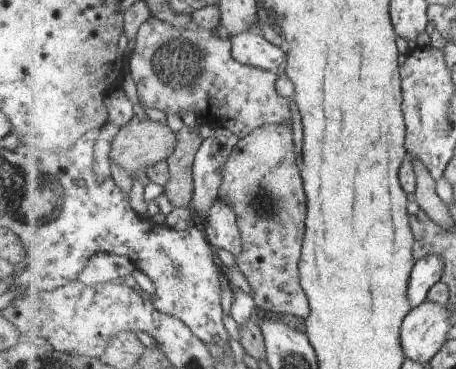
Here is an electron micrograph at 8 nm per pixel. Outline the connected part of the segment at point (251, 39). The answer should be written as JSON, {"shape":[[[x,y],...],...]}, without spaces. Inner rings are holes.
{"shape":[[[247,31],[231,36],[232,54],[242,64],[249,64],[274,72],[287,64],[287,54],[282,44],[275,44],[265,36]]]}

